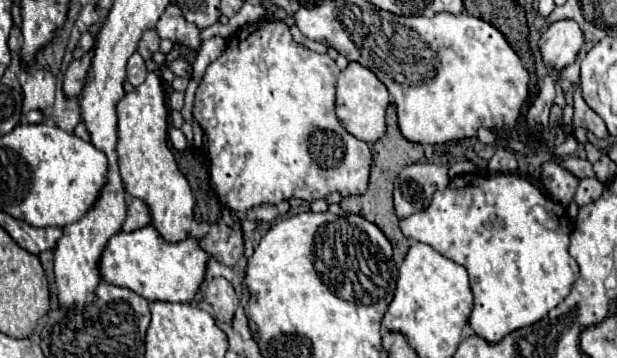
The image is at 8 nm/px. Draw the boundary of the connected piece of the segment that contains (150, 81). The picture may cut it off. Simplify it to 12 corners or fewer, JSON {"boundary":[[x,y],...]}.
{"boundary":[[159,73],[117,103],[125,191],[163,241],[187,239],[195,201],[167,143]]}

